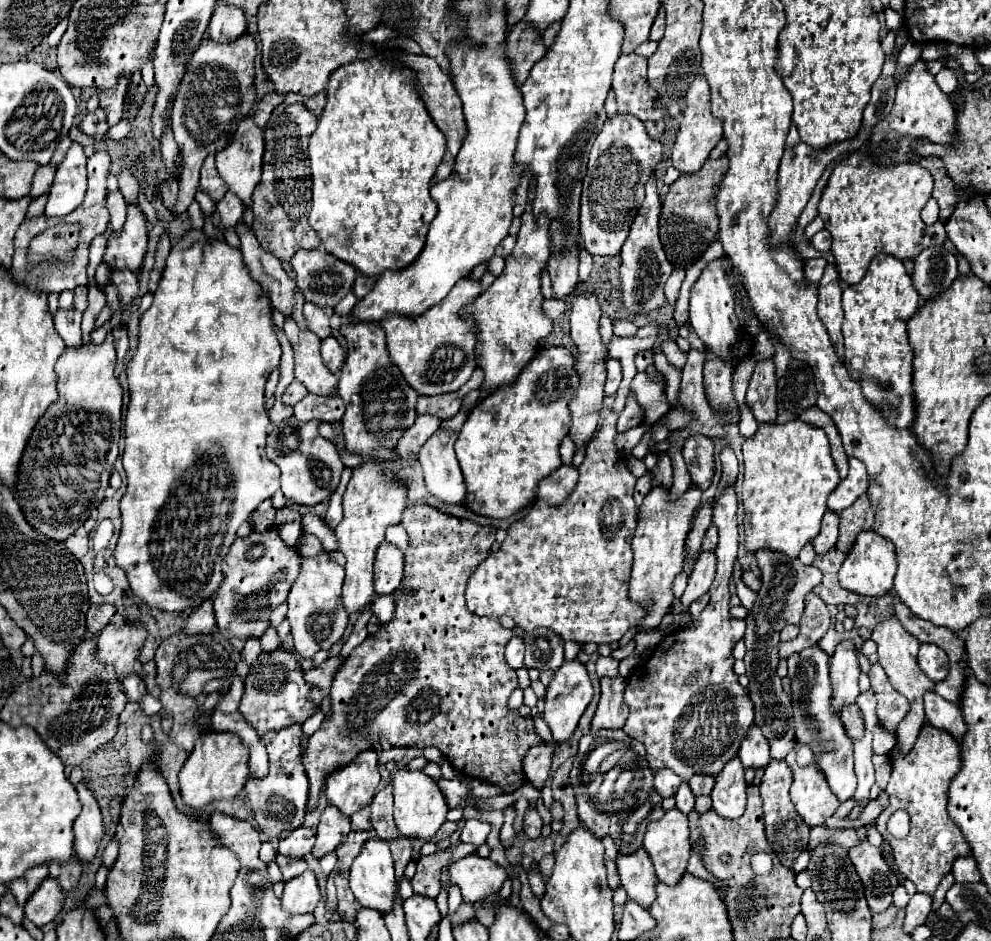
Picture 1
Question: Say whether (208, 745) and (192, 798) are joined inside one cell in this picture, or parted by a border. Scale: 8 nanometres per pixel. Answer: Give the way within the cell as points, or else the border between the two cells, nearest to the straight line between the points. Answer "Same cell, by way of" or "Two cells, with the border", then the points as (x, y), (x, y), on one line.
Same cell, by way of (204, 780)

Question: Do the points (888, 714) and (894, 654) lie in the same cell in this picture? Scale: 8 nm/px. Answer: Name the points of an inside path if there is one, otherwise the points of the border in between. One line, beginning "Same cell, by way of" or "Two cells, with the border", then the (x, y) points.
Two cells, with the border (878, 663), (885, 669), (889, 682), (895, 687), (895, 690), (906, 696), (909, 704)

